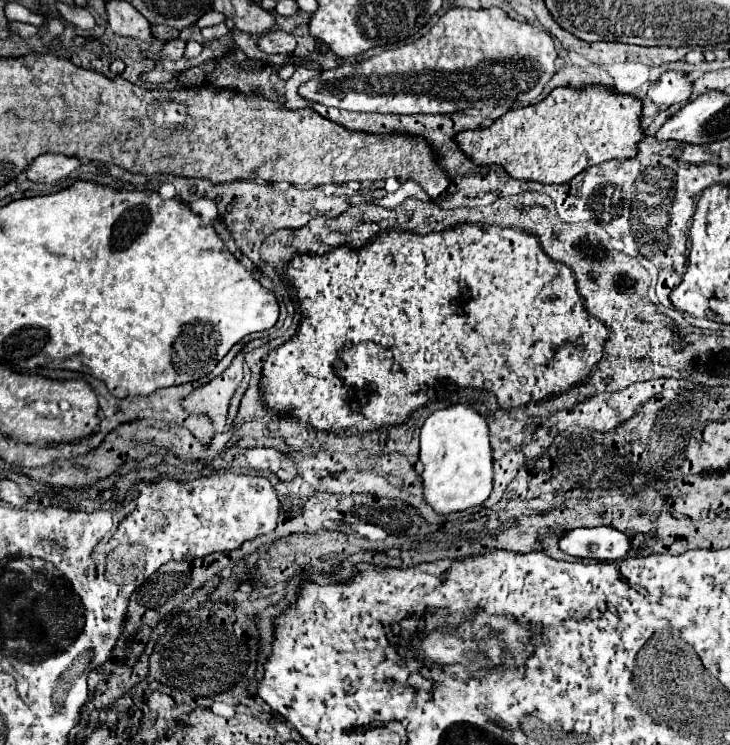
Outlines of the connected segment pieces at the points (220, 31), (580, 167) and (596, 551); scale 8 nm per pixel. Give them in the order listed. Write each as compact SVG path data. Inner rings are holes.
M220 23L218 27L208 27L208 29L202 29L202 37L204 37L206 41L220 39L220 37L224 37L226 33L228 33L228 27L226 27L226 23Z
M588 85L582 89L576 87L558 87L544 101L528 107L510 109L490 127L468 129L456 135L462 151L478 165L498 163L510 177L528 179L538 183L566 183L582 173L586 167L600 165L612 159L630 159L638 151L638 143L646 137L640 125L642 119L642 101L624 93L616 93L604 85Z
M612 527L570 529L558 539L558 547L572 557L618 561L626 557L630 543L626 535Z

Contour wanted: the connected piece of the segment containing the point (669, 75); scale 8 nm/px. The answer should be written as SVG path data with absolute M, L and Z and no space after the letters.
M666 71L648 89L648 97L662 109L688 103L690 95L692 95L692 81L682 71Z

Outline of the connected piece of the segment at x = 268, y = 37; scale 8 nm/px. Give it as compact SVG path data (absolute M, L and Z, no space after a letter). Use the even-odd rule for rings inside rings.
M276 29L276 31L262 35L258 39L258 47L260 47L260 51L264 51L268 55L272 55L272 53L286 55L286 53L292 53L296 49L296 39L294 39L294 35Z

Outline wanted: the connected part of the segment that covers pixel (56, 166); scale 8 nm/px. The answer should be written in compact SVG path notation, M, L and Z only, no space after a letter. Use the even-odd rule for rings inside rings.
M40 155L28 169L26 177L36 183L52 183L68 173L72 173L80 165L78 159L74 157L64 157L64 155Z

